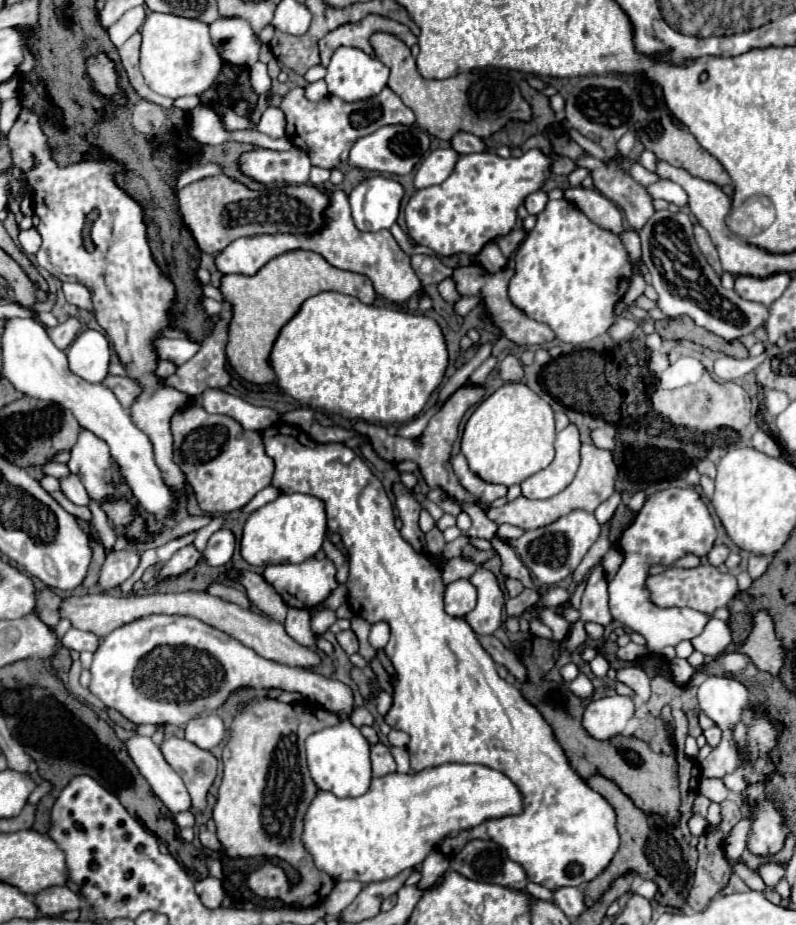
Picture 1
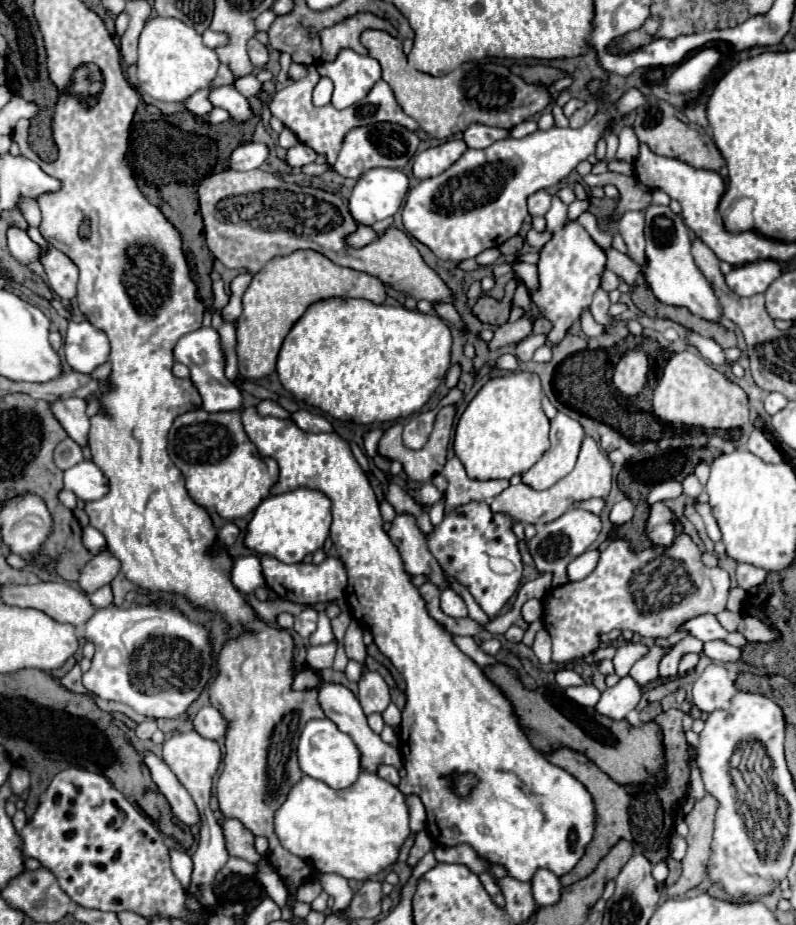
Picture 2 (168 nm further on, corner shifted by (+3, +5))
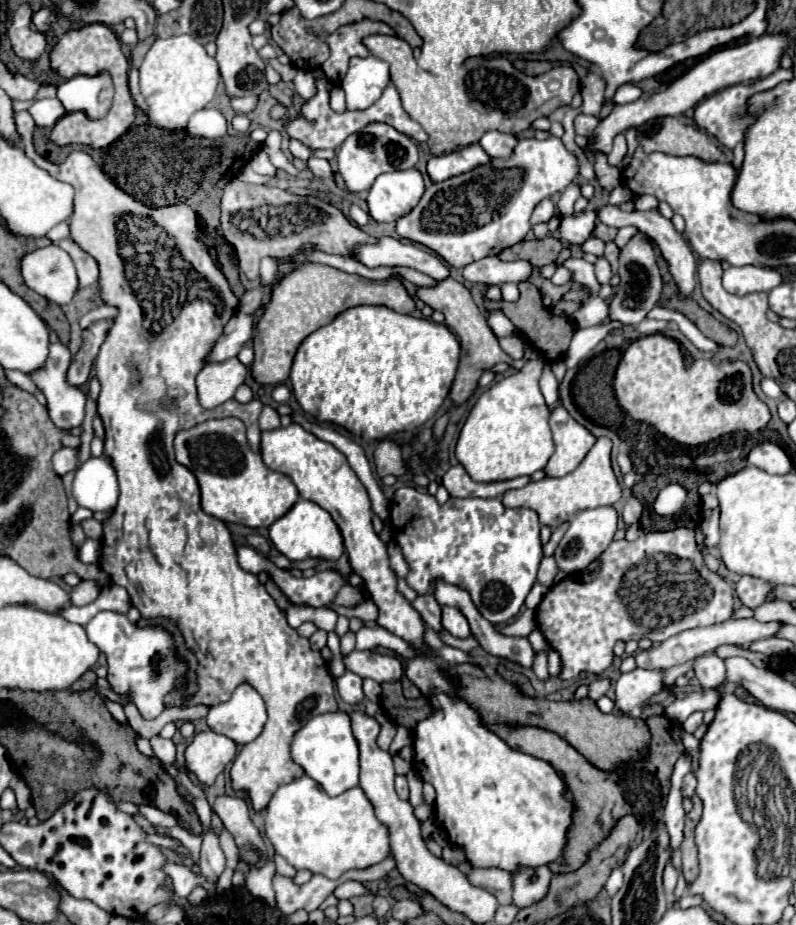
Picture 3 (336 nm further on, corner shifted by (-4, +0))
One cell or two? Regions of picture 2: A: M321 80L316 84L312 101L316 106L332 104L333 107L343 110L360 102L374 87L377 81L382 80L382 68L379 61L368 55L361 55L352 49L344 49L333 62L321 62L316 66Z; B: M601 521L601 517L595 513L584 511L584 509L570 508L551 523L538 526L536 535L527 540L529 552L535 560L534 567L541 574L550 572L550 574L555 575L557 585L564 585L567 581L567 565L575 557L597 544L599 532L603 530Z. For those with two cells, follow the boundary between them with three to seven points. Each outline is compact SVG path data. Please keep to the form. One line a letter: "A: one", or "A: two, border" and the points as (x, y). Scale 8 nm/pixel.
A: two, border (321, 76), (324, 75), (333, 84), (331, 103)
B: one

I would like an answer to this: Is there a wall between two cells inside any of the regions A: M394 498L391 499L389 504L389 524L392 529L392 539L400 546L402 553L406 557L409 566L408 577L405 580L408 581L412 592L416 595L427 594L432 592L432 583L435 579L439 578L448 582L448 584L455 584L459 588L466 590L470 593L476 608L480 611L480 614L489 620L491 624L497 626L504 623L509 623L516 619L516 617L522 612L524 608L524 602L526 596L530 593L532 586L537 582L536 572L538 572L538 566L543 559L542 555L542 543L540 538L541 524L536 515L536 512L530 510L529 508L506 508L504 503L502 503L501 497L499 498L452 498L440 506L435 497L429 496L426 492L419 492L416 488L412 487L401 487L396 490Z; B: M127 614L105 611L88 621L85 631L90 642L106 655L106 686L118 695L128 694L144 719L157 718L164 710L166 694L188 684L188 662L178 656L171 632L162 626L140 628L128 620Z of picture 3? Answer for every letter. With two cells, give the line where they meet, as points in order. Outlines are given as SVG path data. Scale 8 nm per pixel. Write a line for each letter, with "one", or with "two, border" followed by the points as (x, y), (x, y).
A: one
B: one

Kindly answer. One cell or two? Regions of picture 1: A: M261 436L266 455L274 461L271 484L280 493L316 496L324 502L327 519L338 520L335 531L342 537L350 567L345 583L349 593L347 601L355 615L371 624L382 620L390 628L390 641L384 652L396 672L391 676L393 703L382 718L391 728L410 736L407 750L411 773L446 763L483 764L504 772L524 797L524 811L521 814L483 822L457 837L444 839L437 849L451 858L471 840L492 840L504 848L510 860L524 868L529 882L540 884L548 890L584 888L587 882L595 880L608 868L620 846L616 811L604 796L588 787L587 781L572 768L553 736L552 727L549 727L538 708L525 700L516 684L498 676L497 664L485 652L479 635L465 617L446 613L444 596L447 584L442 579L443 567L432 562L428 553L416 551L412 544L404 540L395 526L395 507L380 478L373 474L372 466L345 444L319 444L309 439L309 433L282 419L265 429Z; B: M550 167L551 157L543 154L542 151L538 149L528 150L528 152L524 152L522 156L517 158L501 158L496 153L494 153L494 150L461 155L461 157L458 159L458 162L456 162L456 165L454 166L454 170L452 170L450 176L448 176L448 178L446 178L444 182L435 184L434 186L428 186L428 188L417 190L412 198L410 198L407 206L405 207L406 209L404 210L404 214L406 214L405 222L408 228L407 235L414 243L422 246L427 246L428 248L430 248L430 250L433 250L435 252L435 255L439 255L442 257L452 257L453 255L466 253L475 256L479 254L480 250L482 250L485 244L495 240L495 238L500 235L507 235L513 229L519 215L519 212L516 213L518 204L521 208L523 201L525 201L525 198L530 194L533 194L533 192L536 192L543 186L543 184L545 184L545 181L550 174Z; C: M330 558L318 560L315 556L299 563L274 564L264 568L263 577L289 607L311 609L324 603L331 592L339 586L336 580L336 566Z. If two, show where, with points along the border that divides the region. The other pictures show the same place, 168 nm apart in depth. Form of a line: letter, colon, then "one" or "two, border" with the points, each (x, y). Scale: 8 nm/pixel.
A: one
B: one
C: one

